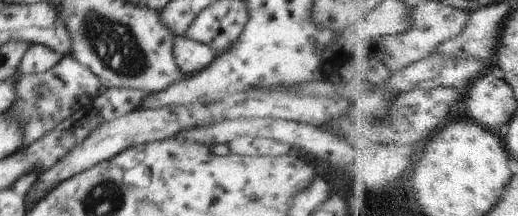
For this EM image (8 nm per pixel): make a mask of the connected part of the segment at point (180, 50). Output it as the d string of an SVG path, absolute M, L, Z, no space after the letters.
M185 34L175 39L173 57L183 73L196 74L207 69L216 56L209 45L189 39Z

